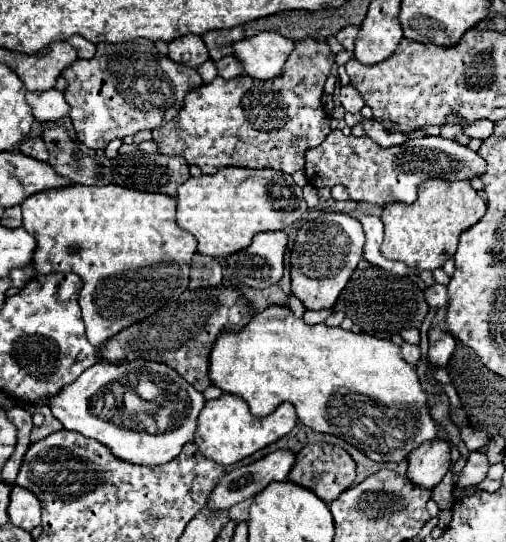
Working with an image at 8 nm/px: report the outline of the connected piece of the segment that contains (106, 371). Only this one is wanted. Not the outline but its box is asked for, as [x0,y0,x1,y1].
[45,360,205,466]

